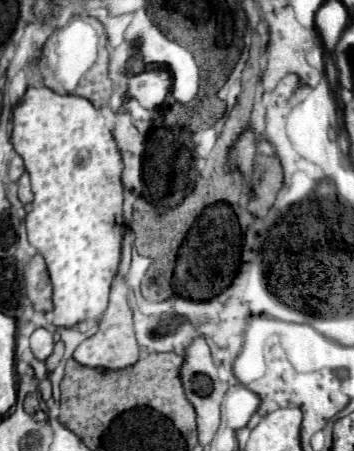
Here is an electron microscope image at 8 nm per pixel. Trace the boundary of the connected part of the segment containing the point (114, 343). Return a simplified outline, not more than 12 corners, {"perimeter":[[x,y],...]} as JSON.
{"perimeter":[[133,234],[99,332],[73,354],[83,366],[117,370],[139,360],[127,274]]}

